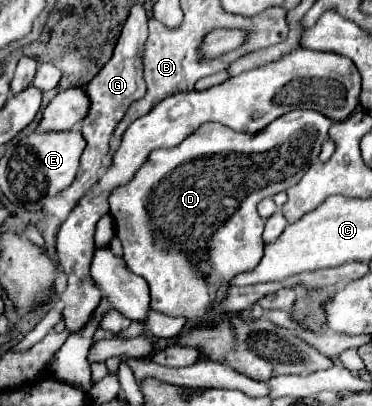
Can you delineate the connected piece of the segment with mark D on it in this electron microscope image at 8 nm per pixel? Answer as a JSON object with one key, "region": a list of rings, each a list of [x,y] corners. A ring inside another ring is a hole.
{"region":[[[297,110],[297,112],[287,112],[285,116],[279,116],[277,120],[273,120],[267,128],[263,128],[261,132],[257,134],[241,134],[241,132],[233,132],[231,128],[223,126],[223,124],[215,124],[215,122],[209,122],[209,124],[203,124],[193,136],[189,136],[187,140],[183,140],[179,146],[175,148],[159,148],[159,150],[153,150],[147,158],[147,162],[139,168],[137,176],[121,186],[121,188],[115,188],[109,196],[109,204],[111,204],[111,216],[115,218],[115,232],[117,232],[117,238],[121,240],[123,244],[123,260],[127,262],[127,268],[133,272],[133,274],[139,274],[147,280],[149,284],[149,290],[151,290],[151,308],[155,312],[161,312],[165,316],[183,316],[189,324],[193,326],[203,326],[203,324],[211,324],[215,318],[219,318],[223,314],[221,310],[221,302],[227,298],[227,292],[229,292],[229,284],[231,280],[241,274],[241,272],[249,272],[253,270],[259,260],[263,258],[263,240],[261,240],[261,234],[263,234],[263,218],[257,214],[257,204],[267,198],[269,194],[277,194],[281,190],[287,190],[289,186],[297,184],[297,180],[301,180],[301,176],[307,172],[307,168],[311,164],[317,162],[317,156],[319,156],[319,150],[321,150],[321,144],[327,140],[327,130],[333,122],[319,114],[319,112],[313,112],[313,110]]]}

